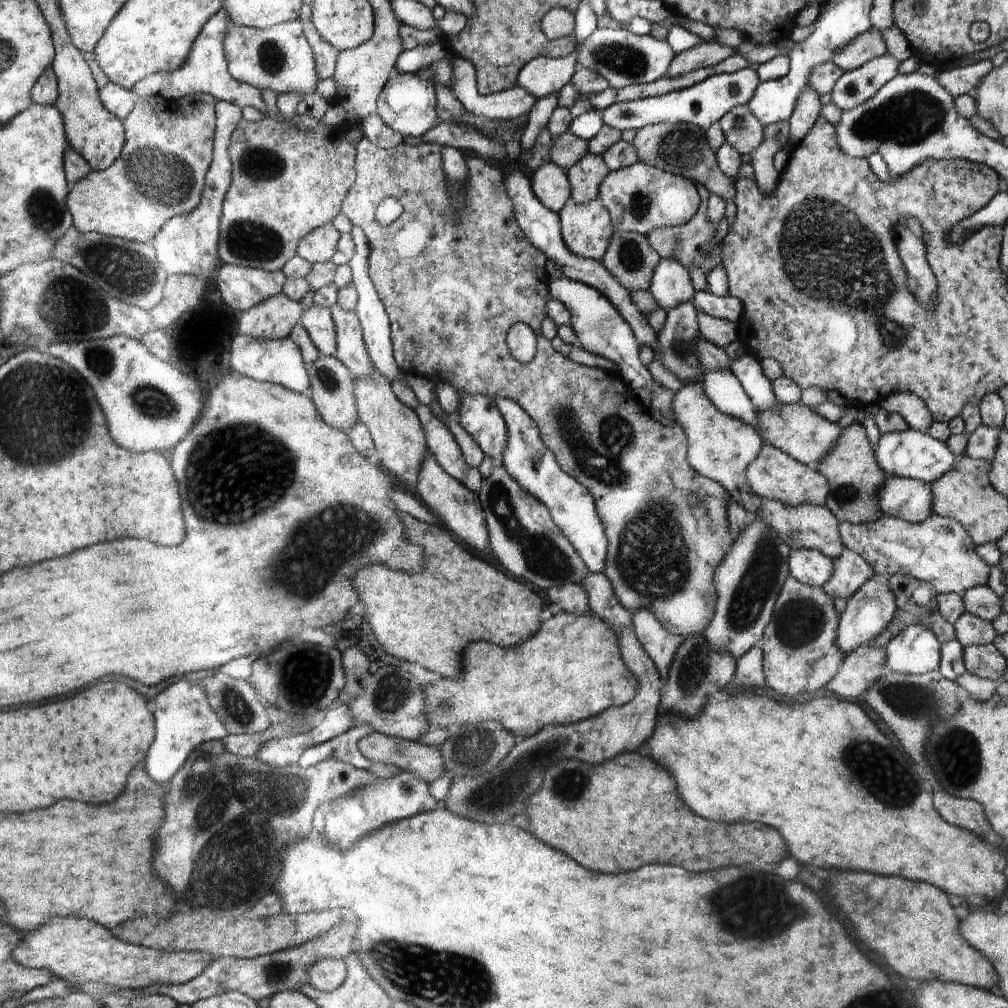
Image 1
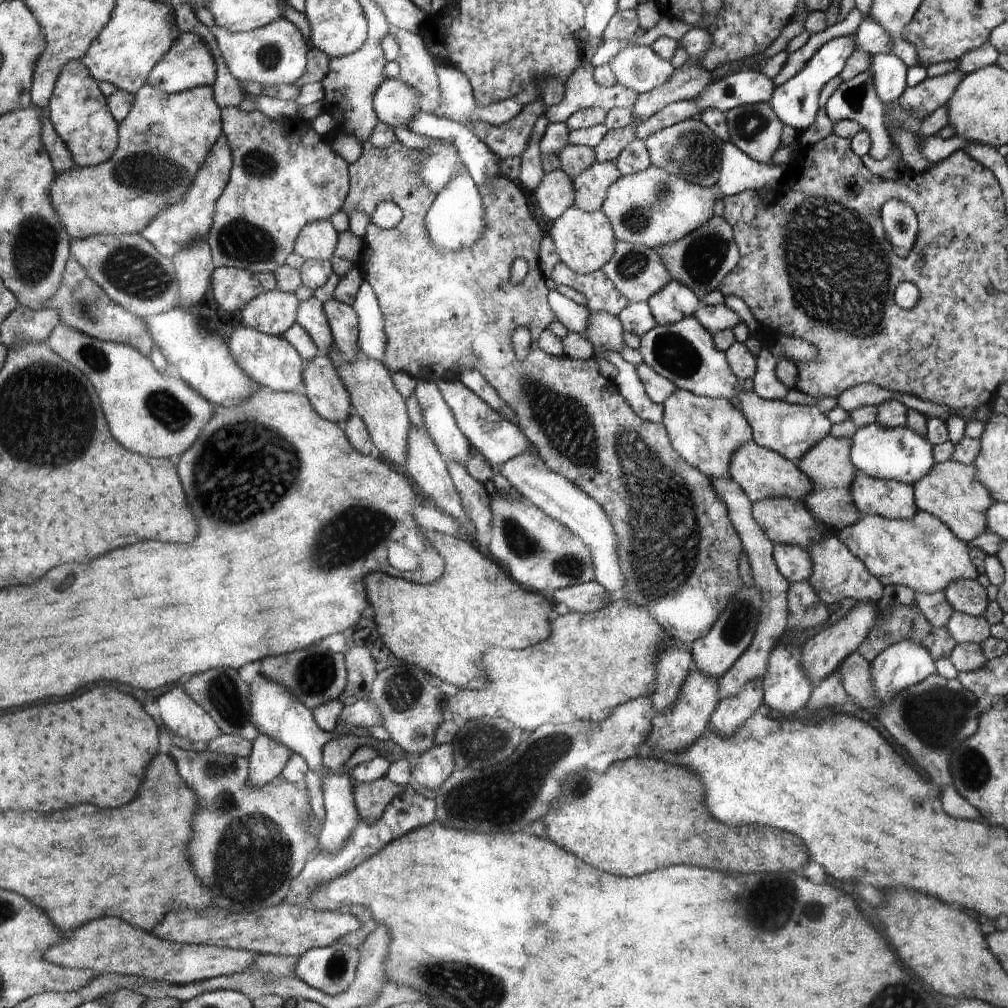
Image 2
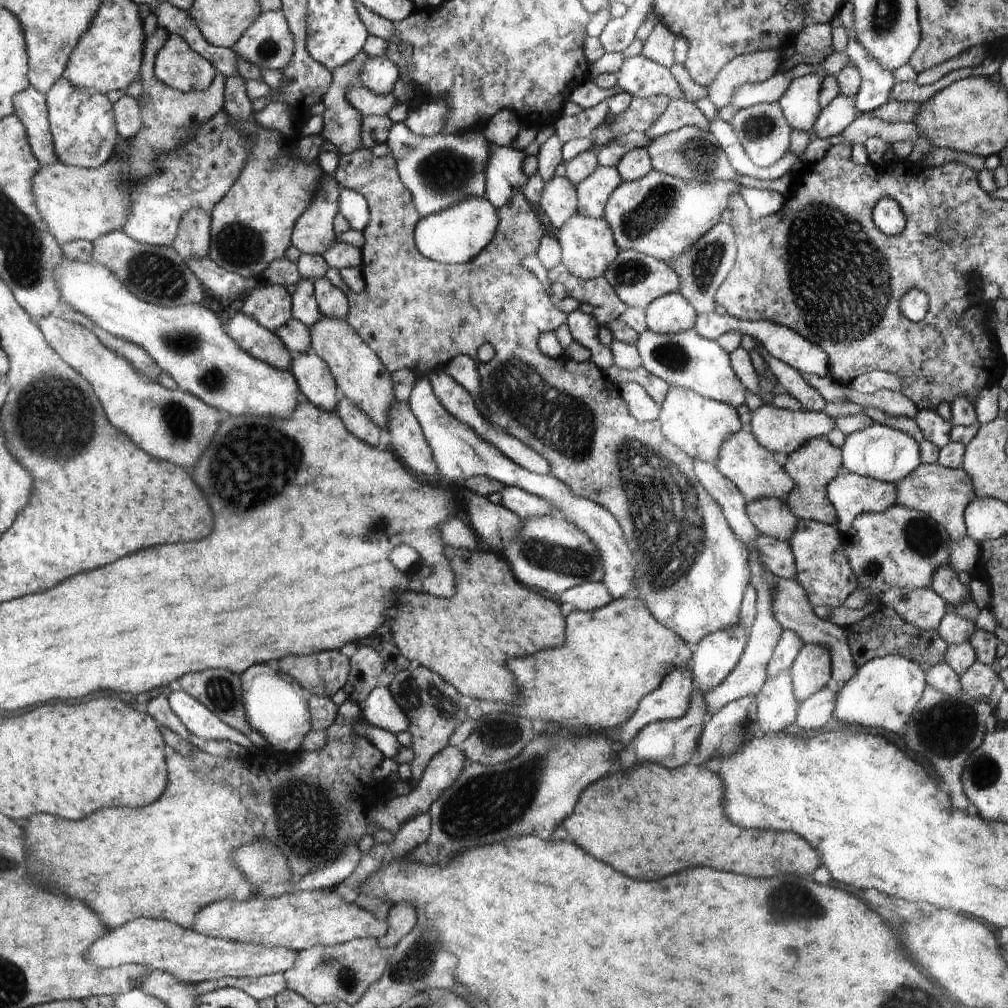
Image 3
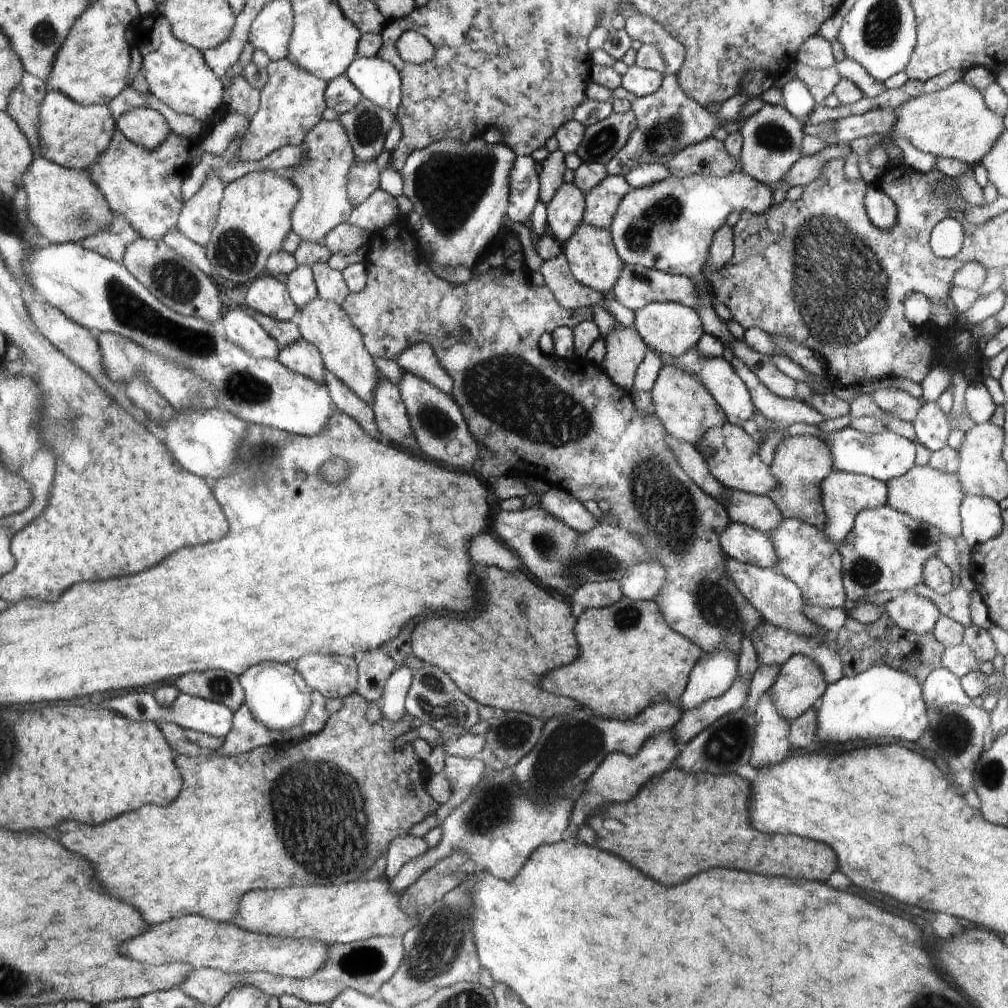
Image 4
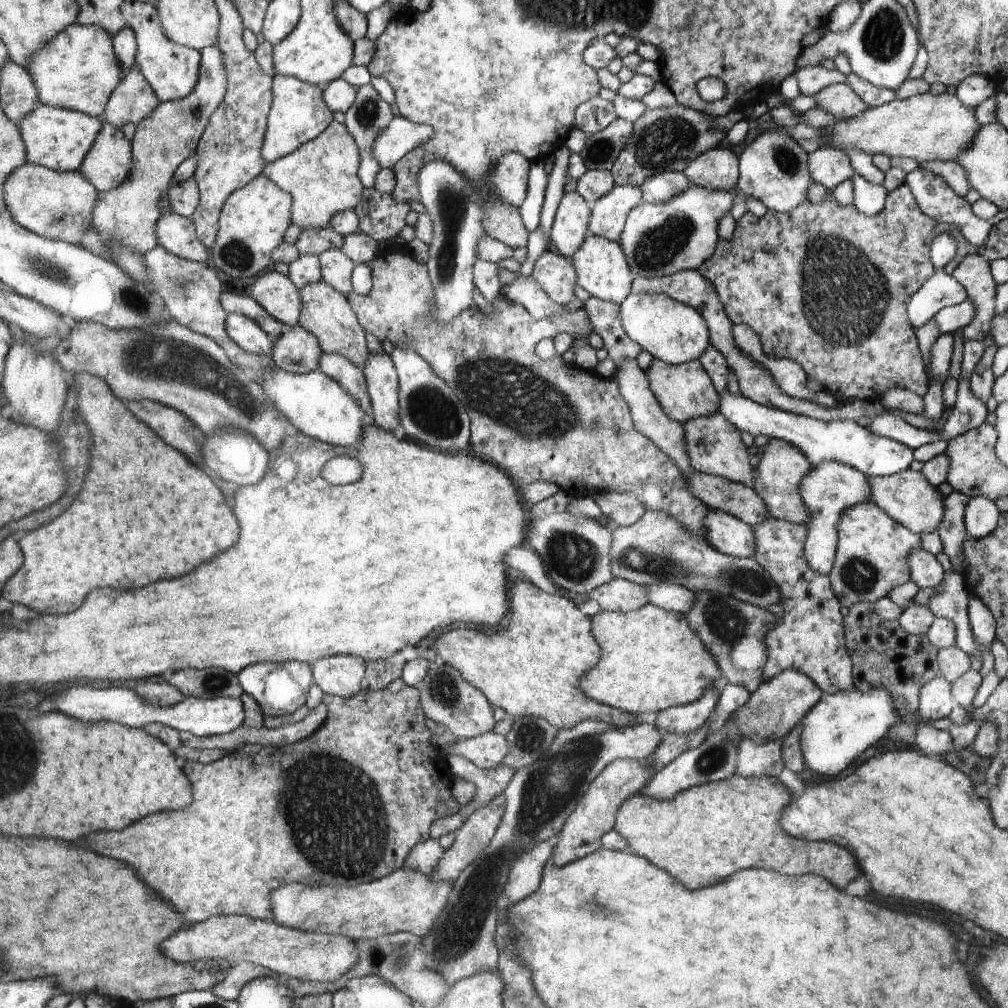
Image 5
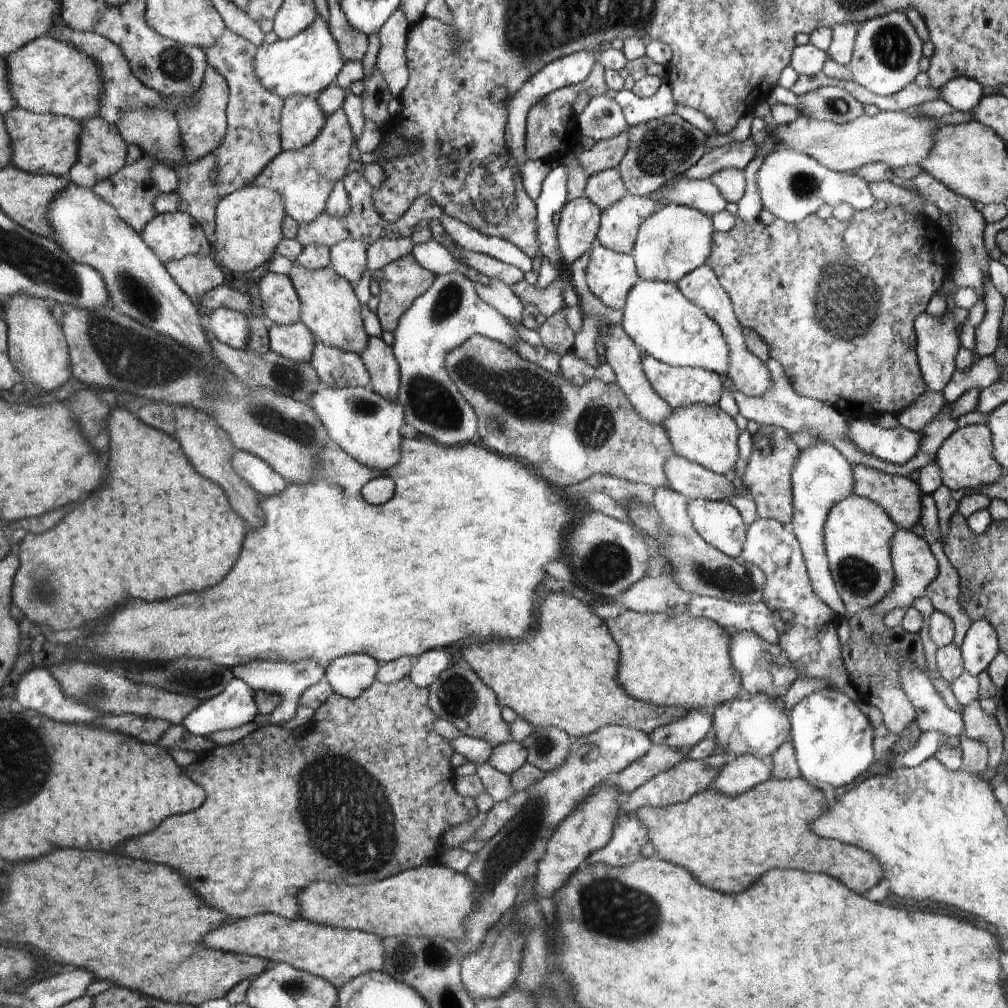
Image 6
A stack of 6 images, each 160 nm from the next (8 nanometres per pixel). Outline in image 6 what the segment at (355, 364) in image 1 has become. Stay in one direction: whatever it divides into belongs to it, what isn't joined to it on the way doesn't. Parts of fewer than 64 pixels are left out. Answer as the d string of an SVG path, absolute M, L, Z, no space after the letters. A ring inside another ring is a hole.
M347 239L330 247L330 267L348 282L360 282L367 269L367 248L359 240Z

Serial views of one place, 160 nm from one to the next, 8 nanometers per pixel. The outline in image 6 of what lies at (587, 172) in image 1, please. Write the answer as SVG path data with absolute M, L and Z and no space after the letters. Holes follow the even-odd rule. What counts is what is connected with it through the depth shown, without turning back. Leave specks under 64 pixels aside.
M624 194L616 204L600 210L600 229L596 238L609 250L632 255L640 224L657 209L657 203L650 196Z

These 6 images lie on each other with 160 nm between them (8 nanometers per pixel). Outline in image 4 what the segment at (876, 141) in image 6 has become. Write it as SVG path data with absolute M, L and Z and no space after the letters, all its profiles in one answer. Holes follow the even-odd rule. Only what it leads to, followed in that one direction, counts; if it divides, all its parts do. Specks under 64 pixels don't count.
M958 81L944 90L925 93L903 102L895 112L895 126L891 126L889 135L895 140L900 137L922 152L956 159L970 166L978 165L982 158L992 150L996 139L1005 128L1003 116L997 115L985 105L981 92Z

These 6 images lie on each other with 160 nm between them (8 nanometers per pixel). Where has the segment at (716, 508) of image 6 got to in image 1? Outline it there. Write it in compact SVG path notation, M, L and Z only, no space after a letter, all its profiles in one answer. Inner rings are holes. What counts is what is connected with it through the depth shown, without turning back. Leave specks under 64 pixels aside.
M791 549L787 563L790 575L805 585L823 587L834 573L832 559L817 550Z

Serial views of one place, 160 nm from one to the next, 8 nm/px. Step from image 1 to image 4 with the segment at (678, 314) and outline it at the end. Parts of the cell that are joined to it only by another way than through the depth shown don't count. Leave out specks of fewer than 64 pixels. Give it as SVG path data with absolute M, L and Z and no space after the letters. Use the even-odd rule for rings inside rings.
M692 349L678 358L662 355L664 364L670 363L680 365L684 370L698 375L705 387L711 392L723 411L727 415L727 422L732 425L740 425L744 420L753 419L755 406L751 401L751 396L744 381L735 373L733 366L727 362L717 350L712 357L701 357L696 349Z

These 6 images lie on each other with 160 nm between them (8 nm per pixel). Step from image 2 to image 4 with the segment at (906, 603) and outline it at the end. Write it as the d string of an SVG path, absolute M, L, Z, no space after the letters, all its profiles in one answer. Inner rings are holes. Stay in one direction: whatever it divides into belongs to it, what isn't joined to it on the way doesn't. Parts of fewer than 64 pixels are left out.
M886 612L870 625L864 625L856 618L849 616L836 636L839 653L843 660L843 676L851 677L870 667L883 664L908 672L922 684L932 670L942 667L941 656L945 646L934 638L933 633L923 635L908 633L902 630Z

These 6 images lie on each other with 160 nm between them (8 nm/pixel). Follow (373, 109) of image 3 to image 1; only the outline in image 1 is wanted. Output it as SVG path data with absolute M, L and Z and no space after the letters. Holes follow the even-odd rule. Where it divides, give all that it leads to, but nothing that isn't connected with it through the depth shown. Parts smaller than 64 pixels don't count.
M392 72L383 93L379 95L377 114L384 124L402 137L410 141L418 141L439 122L434 82L418 73Z

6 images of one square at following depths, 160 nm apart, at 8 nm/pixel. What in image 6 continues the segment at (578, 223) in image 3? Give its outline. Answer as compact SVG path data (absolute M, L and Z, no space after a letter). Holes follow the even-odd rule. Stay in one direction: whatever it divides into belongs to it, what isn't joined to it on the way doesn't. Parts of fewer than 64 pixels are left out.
M598 246L588 256L585 281L604 306L621 310L628 294L638 284L639 274L630 254Z

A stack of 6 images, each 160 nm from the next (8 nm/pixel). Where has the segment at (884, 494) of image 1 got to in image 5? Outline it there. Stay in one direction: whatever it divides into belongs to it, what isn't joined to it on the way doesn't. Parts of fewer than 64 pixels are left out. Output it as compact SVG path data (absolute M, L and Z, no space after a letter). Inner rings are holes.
M824 461L812 467L811 472L802 480L799 488L805 506L811 517L806 525L807 533L803 553L808 566L827 577L834 568L835 554L838 552L840 515L855 504L870 501L867 476L852 466L836 461Z

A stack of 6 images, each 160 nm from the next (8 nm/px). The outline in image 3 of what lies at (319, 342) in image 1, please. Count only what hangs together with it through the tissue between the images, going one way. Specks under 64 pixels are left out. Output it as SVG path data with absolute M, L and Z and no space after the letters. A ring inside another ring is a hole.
M301 278L300 282L296 284L294 305L292 306L292 315L295 320L302 322L308 328L312 328L323 317L322 312L319 310L318 300L315 298L313 284L310 280Z

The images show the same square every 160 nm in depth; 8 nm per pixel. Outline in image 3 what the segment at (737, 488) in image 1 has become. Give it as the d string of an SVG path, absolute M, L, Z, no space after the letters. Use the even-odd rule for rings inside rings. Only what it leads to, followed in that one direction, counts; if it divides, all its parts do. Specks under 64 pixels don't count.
M669 386L658 420L662 423L663 434L680 450L690 455L694 461L712 464L715 464L719 446L727 434L743 428L735 407L677 386Z

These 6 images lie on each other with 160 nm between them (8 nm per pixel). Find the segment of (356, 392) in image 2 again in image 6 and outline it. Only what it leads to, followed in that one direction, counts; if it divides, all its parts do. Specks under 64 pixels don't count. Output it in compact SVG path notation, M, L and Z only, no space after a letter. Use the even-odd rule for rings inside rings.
M294 263L289 278L304 304L303 324L315 335L316 342L323 342L349 353L362 354L370 337L364 330L360 302L354 294L352 284L340 278L330 266L322 270L306 270L304 266Z

